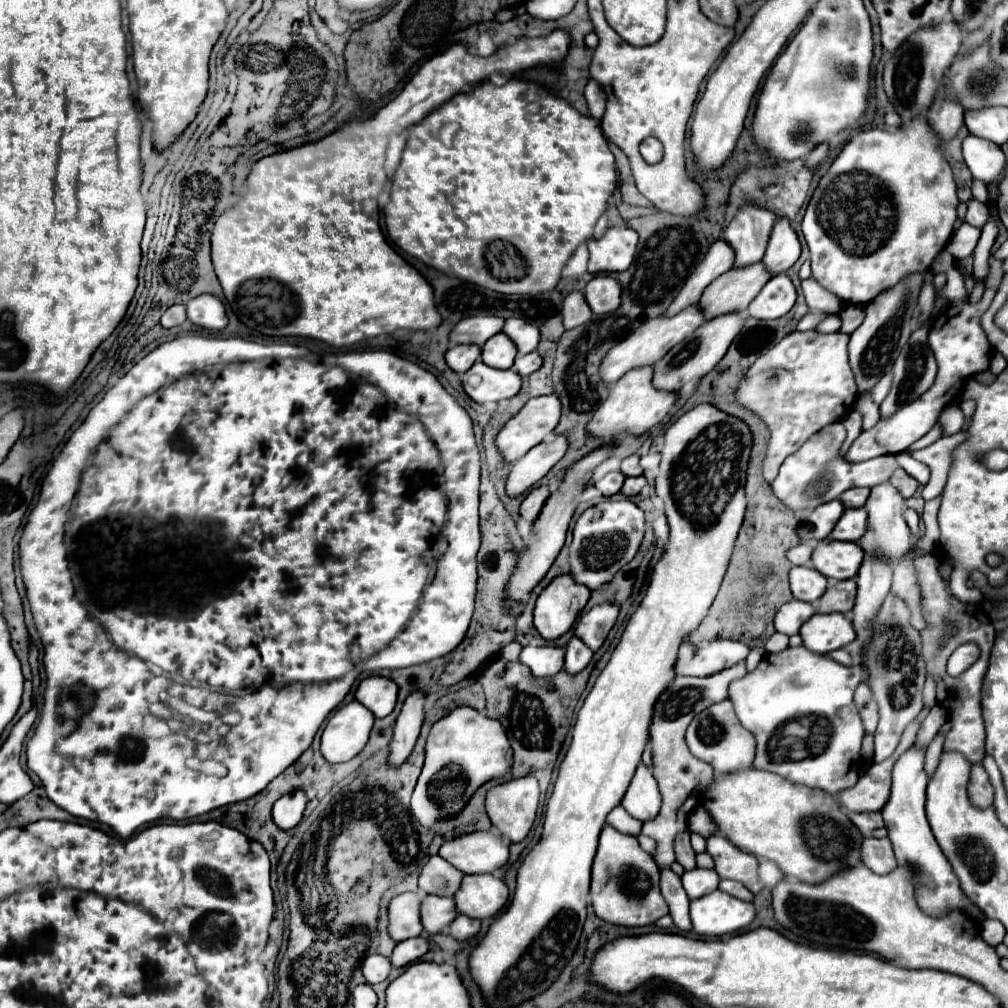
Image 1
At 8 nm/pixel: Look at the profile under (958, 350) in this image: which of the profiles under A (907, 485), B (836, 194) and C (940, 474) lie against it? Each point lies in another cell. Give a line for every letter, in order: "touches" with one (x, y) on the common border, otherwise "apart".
A: touches (909, 474)
B: touches (941, 250)
C: touches (922, 463)

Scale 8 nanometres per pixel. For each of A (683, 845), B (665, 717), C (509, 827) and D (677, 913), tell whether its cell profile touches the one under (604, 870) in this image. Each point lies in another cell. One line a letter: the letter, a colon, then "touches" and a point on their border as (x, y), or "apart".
A: apart
B: touches (654, 862)
C: apart
D: touches (661, 893)

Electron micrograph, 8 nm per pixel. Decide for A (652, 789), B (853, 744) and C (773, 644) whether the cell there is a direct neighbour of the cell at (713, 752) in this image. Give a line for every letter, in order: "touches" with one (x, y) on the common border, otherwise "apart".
A: apart
B: touches (746, 729)
C: apart

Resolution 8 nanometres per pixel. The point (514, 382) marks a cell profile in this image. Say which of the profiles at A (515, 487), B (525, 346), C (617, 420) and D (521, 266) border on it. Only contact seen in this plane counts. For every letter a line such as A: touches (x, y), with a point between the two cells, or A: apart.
A: apart
B: apart
C: apart
D: apart

